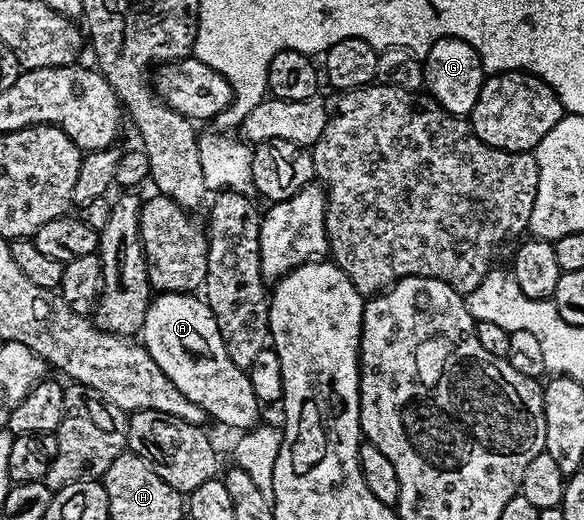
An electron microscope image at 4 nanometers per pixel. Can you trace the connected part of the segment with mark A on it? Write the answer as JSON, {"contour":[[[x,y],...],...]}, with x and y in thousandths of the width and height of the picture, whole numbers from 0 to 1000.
{"contour":[[[279,563],[255,581],[255,596],[238,642],[248,673],[272,698],[279,721],[339,779],[353,798],[404,829],[425,829],[442,815],[449,781],[430,752],[426,719],[389,683],[365,600],[342,569]]]}

